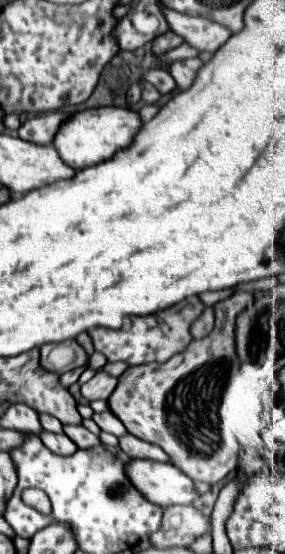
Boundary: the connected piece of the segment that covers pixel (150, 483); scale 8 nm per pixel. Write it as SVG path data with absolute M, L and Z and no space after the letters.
M129 460L125 470L141 496L147 496L151 504L161 508L173 504L191 504L197 498L193 480L169 462Z

